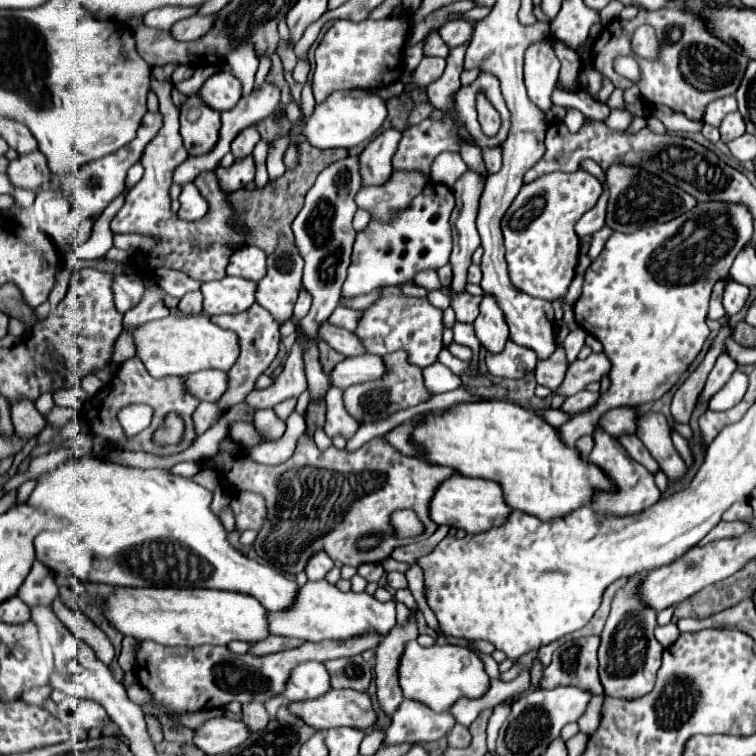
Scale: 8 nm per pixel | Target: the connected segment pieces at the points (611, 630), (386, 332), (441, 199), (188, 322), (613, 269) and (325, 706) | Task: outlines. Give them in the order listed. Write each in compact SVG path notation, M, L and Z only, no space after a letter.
M636 574L628 578L626 586L616 592L612 600L610 616L606 618L604 630L600 634L600 648L598 648L598 662L600 662L600 682L604 686L604 694L612 698L640 698L654 688L656 672L660 668L662 644L654 638L656 628L656 612L640 598L636 598L636 586L644 580L644 574Z
M384 288L380 298L364 310L356 326L356 336L370 354L386 356L404 350L408 362L426 368L436 362L442 350L442 310L434 308L428 298L412 298L404 296L400 288Z
M430 182L408 206L388 222L372 220L364 232L356 234L352 262L348 266L348 278L342 288L342 296L352 298L356 294L368 294L382 286L412 284L414 276L422 270L438 270L448 264L452 252L450 214L454 210L454 194L448 186Z
M166 316L146 322L144 326L128 330L136 346L136 358L140 358L146 370L154 378L162 376L186 376L200 370L224 370L232 368L238 358L238 338L232 330L224 330L210 322L208 316Z
M698 202L692 210L688 210L686 214L670 220L670 222L664 222L664 224L652 224L652 226L644 226L640 230L636 230L634 234L622 234L622 232L614 232L608 242L604 244L600 256L588 266L586 270L586 276L584 276L584 292L582 296L578 298L578 302L574 304L574 312L576 312L576 322L588 332L592 334L594 338L598 338L604 346L604 354L608 356L612 368L610 368L610 388L600 394L598 402L594 408L590 408L588 412L582 412L582 414L576 414L574 418L570 418L566 424L558 426L558 434L560 434L560 440L568 446L568 448L574 448L576 440L582 438L584 434L592 434L592 426L594 422L608 410L612 408L620 408L620 406L640 406L640 404L648 404L648 402L654 402L658 400L662 394L666 394L676 382L678 378L688 370L688 366L692 364L692 360L698 356L698 352L702 350L710 330L706 326L706 314L708 314L708 300L710 300L710 292L712 292L712 286L726 278L728 276L728 270L736 258L736 254L750 242L752 238L752 214L746 206L736 206L736 204L728 204L728 202Z
M328 690L328 694L308 702L288 702L286 708L316 730L330 730L336 726L368 730L376 724L368 694L358 690Z

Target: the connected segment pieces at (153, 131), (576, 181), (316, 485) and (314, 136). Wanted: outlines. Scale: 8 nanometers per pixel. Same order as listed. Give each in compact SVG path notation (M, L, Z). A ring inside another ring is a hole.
M160 112L146 114L146 116L142 118L142 126L138 128L136 138L134 138L128 146L124 146L124 148L120 148L118 152L108 154L108 156L104 156L104 158L100 158L100 160L96 160L96 162L86 164L78 174L68 174L68 176L64 176L64 178L60 180L62 192L66 192L66 194L72 194L72 192L74 192L74 200L86 210L86 214L88 214L88 216L98 216L98 214L124 190L124 180L126 180L128 168L130 168L134 162L140 160L140 156L142 156L146 144L158 134L160 128L162 128L162 114L160 114Z
M552 172L522 186L510 210L502 218L506 264L510 282L528 296L544 300L562 300L574 278L580 240L574 232L578 218L594 208L602 194L602 184L592 174Z
M308 430L300 436L294 454L278 466L258 464L244 454L218 452L204 458L200 468L218 472L220 484L232 486L232 492L248 490L264 496L268 516L258 530L254 550L278 570L294 576L304 570L308 558L312 558L316 552L326 552L332 560L358 568L362 564L378 564L386 560L392 550L402 544L426 540L436 530L436 524L428 518L430 498L440 482L454 474L450 468L434 466L400 454L396 448L388 446L382 436L372 438L354 452L338 450L334 446L318 450ZM404 508L414 510L424 524L424 532L410 540L398 538L390 524L390 516ZM376 532L382 532L386 538L382 540L380 548L370 552L354 550L354 542L360 536Z
M364 90L332 92L322 104L316 104L314 114L304 128L304 136L316 148L354 148L360 142L370 140L372 134L384 124L386 116L386 100L376 94Z

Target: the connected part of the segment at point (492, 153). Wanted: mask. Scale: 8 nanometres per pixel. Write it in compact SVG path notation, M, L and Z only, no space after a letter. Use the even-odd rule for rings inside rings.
M486 148L486 150L482 150L482 156L484 156L486 168L488 168L488 172L490 172L490 174L494 174L494 172L498 172L501 169L501 148Z

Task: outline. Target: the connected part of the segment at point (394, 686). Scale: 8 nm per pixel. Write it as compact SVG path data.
M412 614L406 626L394 626L376 648L376 698L382 712L388 716L392 716L404 700L396 680L396 666L400 662L404 644L408 640L416 640L416 636L416 616Z

